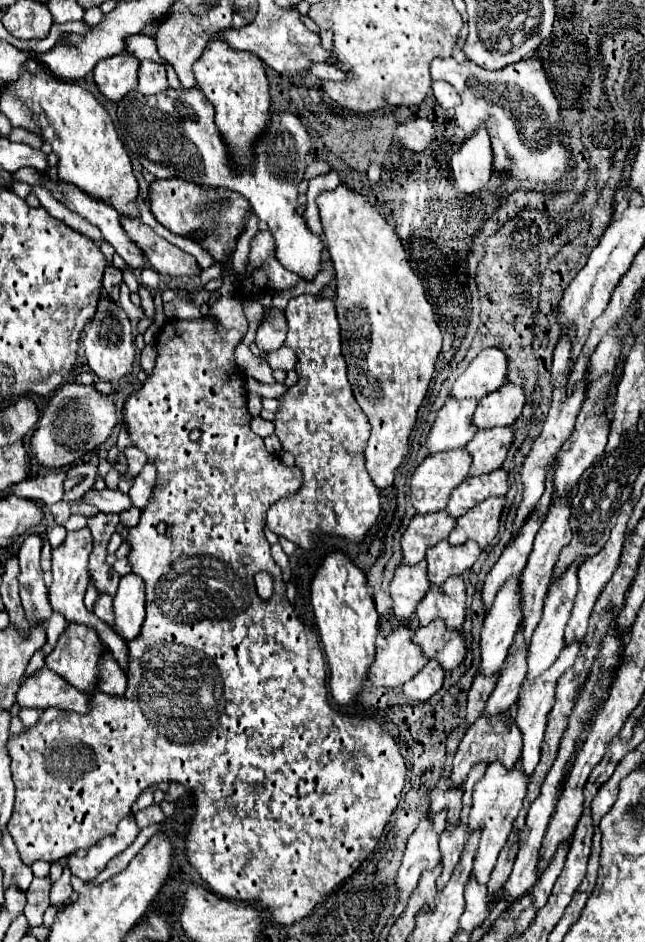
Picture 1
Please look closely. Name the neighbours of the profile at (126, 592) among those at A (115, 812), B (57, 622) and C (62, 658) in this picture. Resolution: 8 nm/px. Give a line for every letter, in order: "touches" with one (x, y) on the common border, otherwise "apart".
A: touches (144, 604)
B: apart
C: apart

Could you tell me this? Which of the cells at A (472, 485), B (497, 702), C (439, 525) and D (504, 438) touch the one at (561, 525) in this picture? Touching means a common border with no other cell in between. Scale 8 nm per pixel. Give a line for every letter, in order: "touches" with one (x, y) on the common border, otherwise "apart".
A: apart
B: touches (523, 635)
C: apart
D: apart

